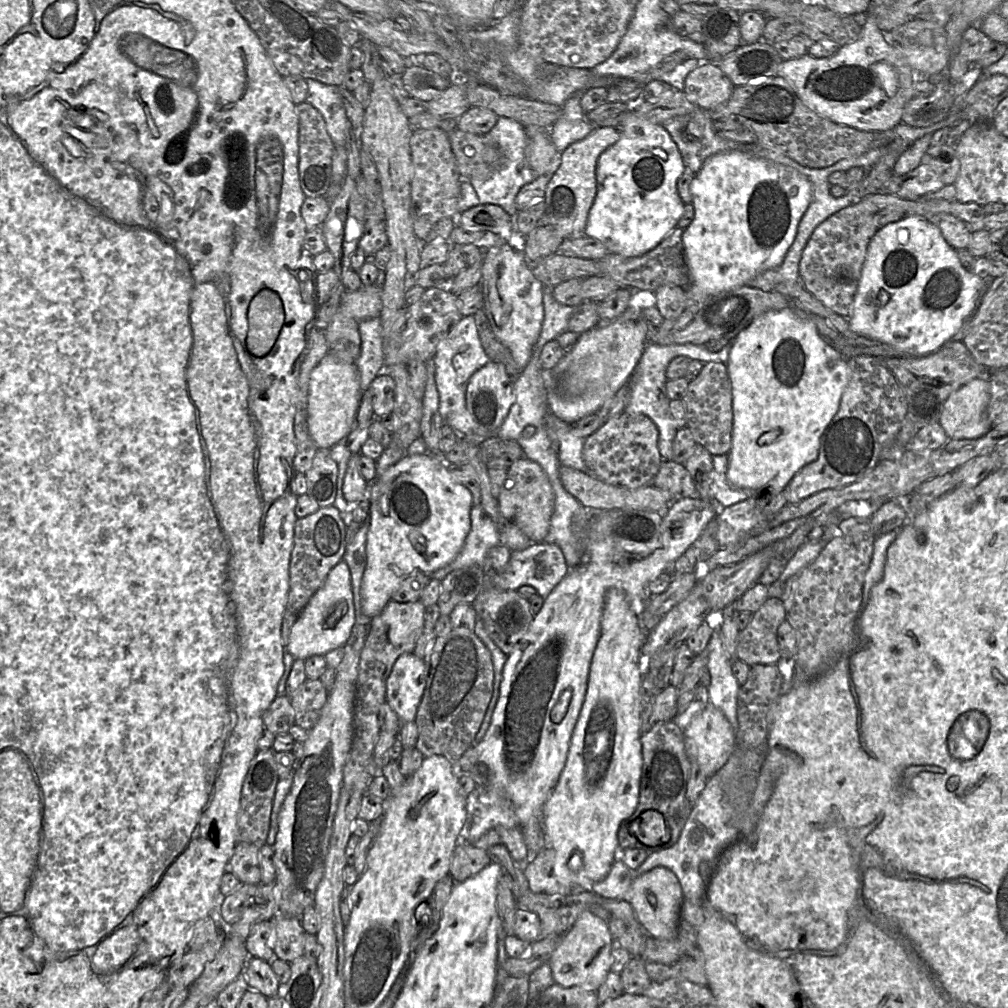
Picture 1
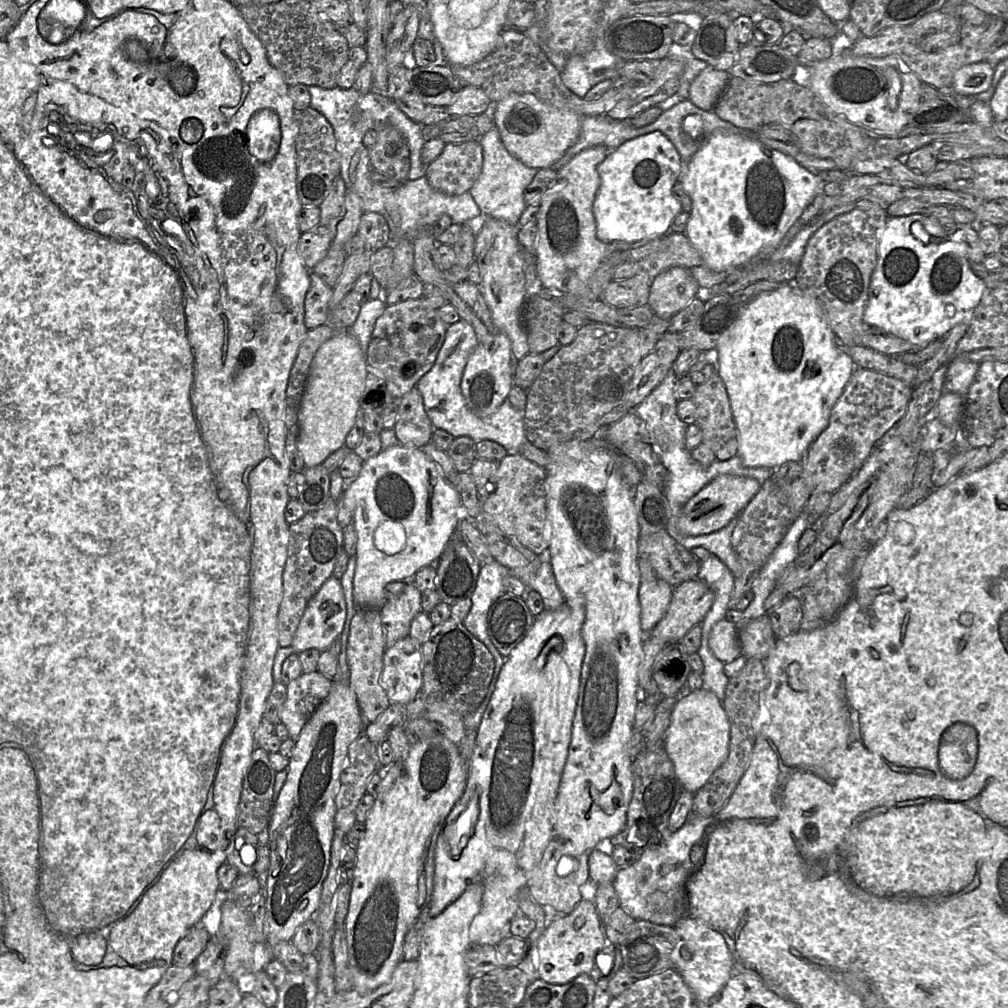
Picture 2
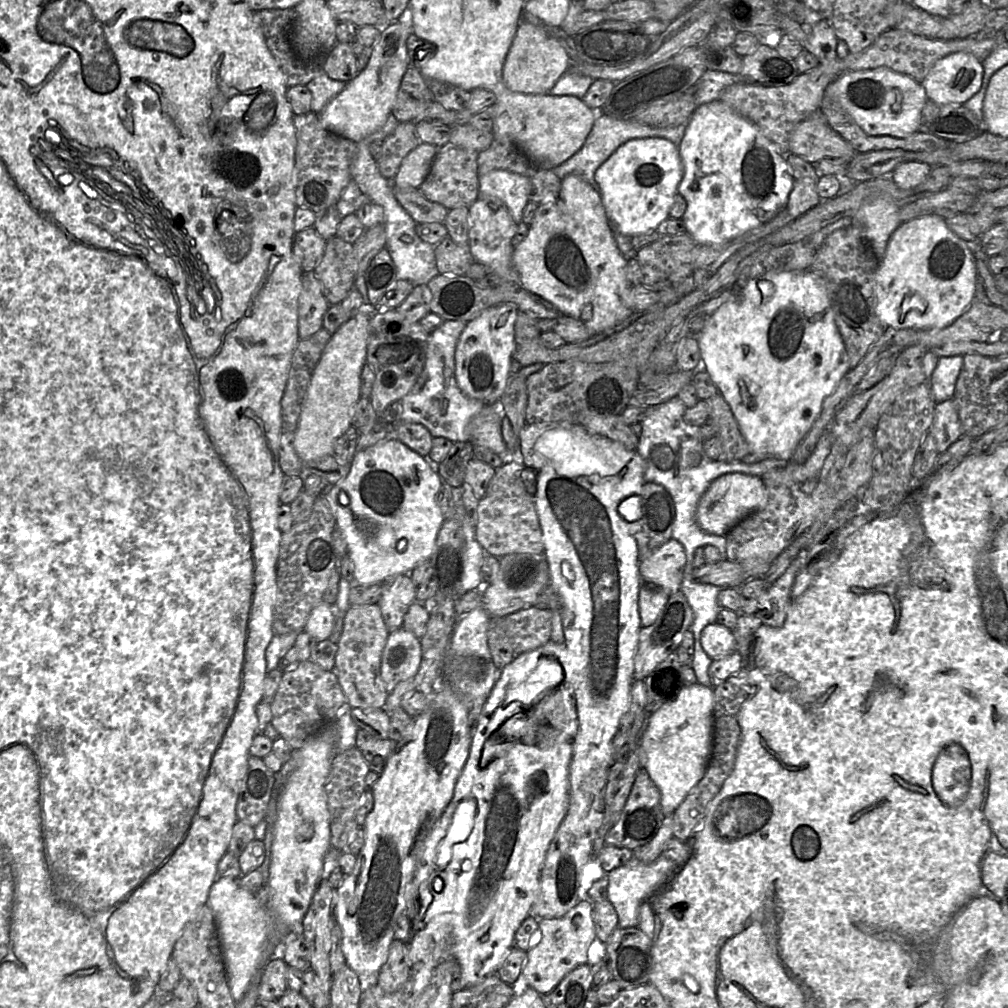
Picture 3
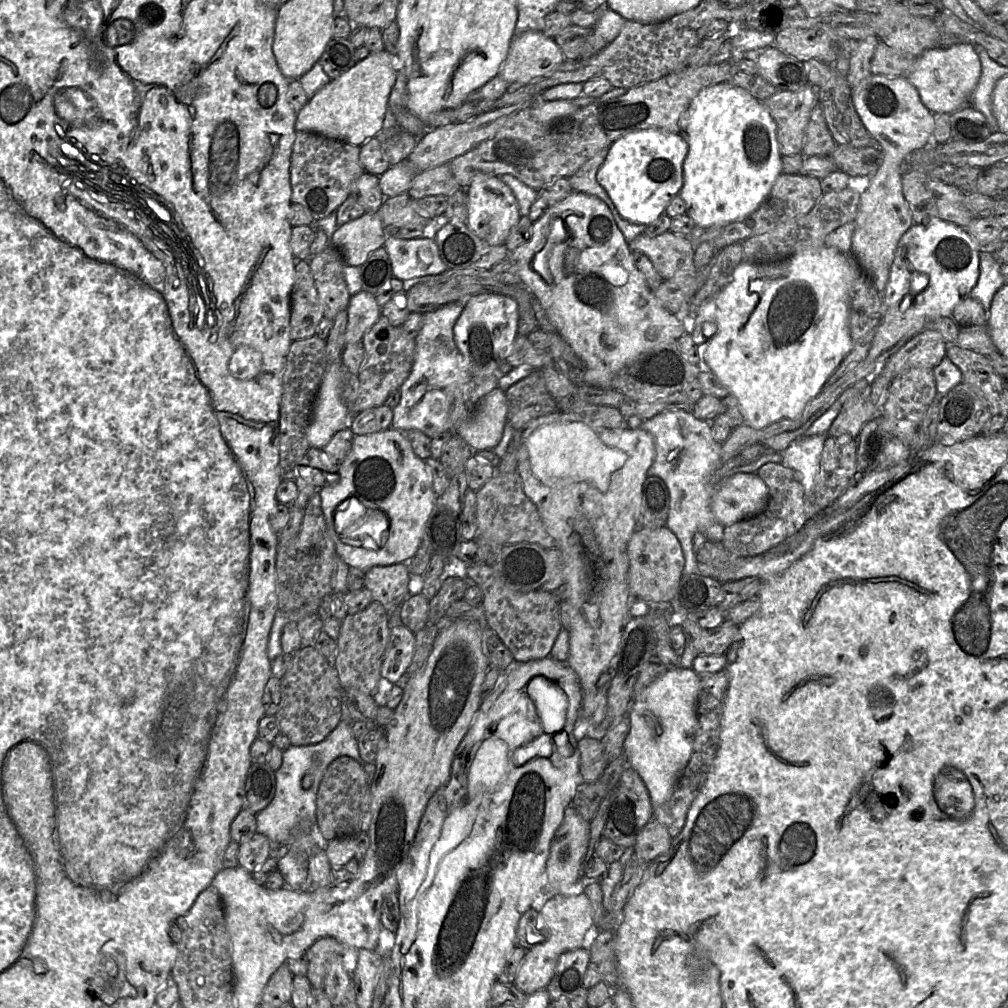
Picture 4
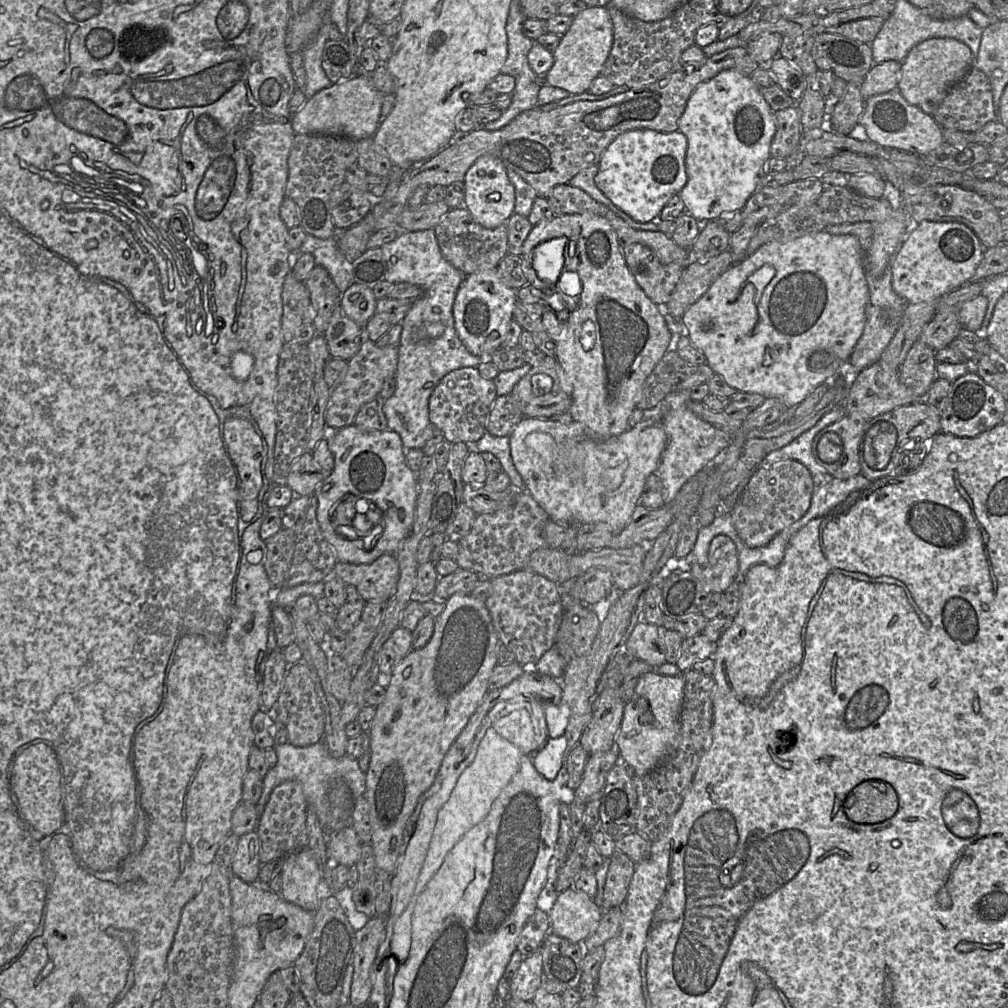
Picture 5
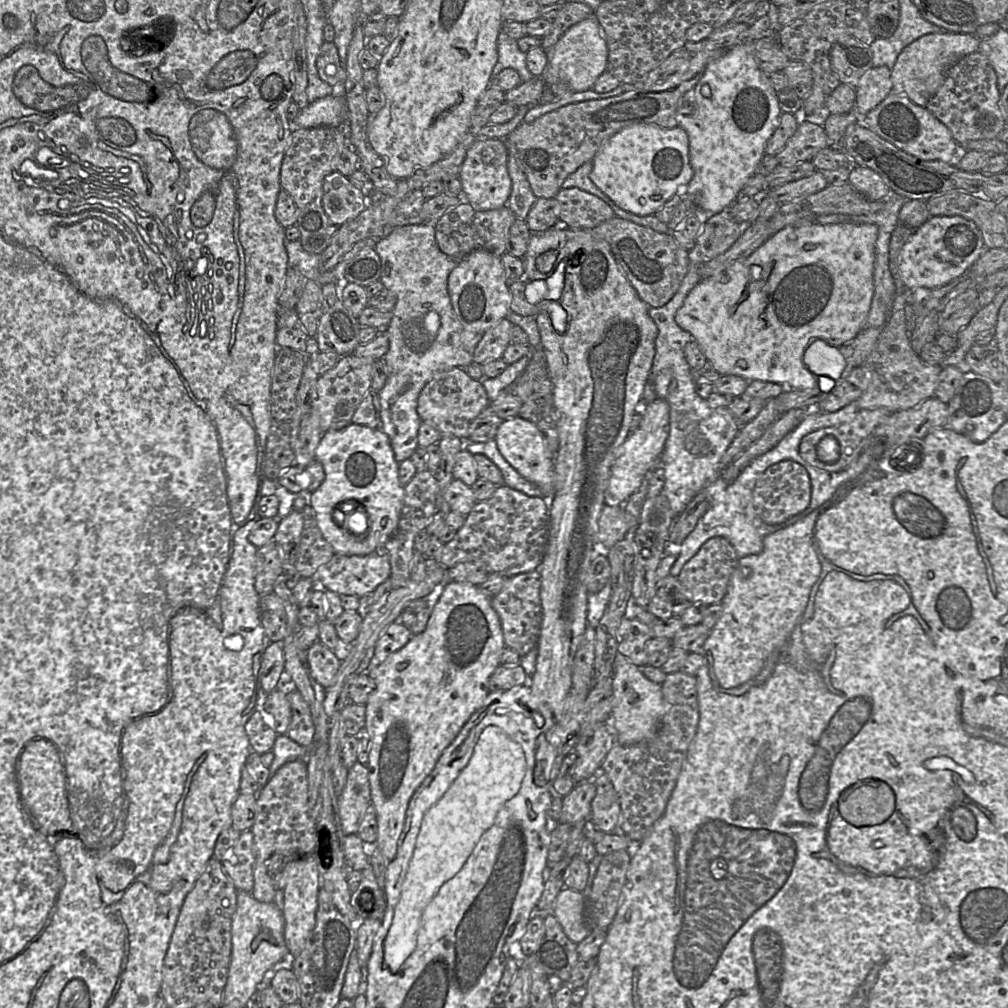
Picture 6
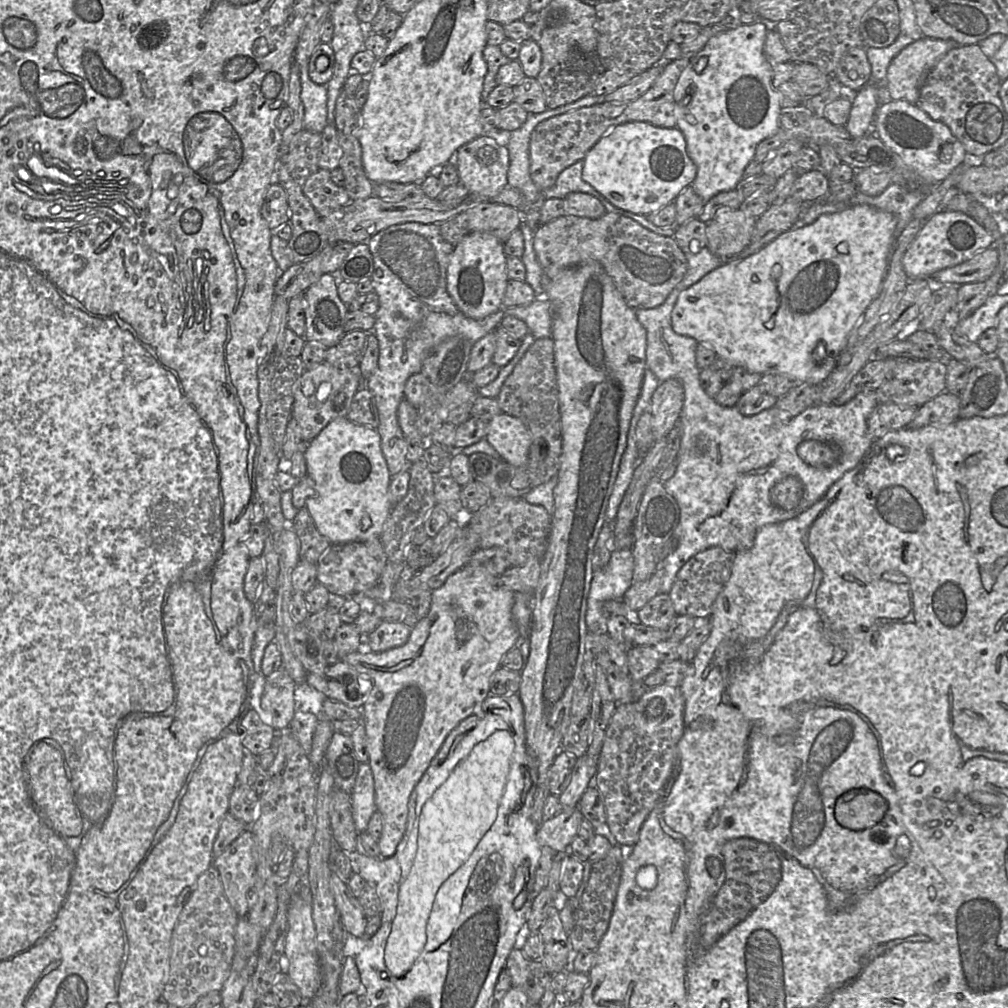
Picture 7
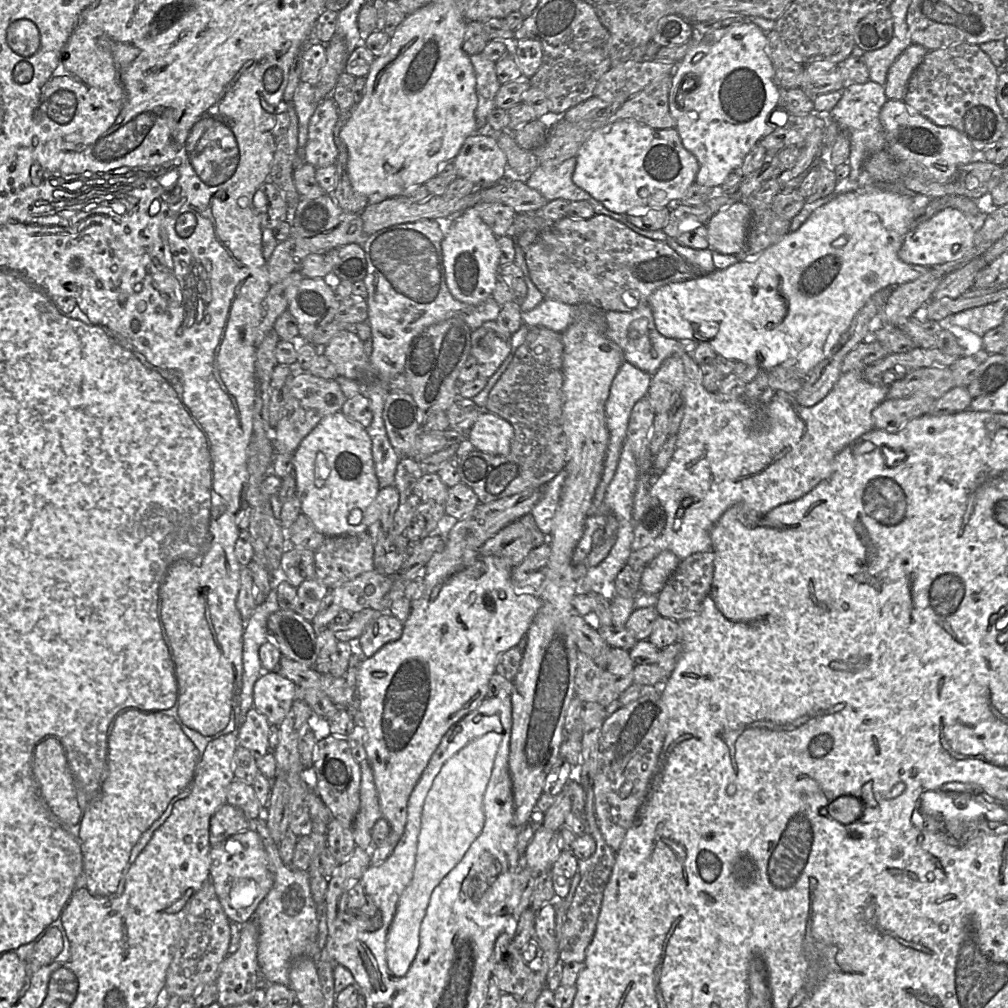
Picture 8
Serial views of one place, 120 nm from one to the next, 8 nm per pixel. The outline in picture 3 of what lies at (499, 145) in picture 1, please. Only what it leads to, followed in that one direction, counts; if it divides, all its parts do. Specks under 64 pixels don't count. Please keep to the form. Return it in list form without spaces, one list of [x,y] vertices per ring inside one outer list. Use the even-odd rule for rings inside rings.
[[[493,170],[479,176],[479,196],[500,199],[517,224],[522,221],[524,208],[529,202],[530,187],[530,177],[506,170]]]

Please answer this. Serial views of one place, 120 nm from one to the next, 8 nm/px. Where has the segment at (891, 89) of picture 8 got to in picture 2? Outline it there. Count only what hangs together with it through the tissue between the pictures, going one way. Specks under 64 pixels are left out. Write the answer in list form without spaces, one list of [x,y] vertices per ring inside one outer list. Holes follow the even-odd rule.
[[[987,62],[966,65],[953,77],[952,92],[959,96],[975,96],[987,91],[994,76],[994,66]]]

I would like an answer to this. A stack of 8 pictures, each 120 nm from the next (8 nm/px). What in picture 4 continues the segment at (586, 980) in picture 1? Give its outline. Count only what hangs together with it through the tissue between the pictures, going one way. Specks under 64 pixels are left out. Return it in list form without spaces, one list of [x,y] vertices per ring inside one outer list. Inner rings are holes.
[[[585,893],[550,899],[541,909],[541,915],[548,930],[548,938],[527,951],[514,980],[514,984],[527,995],[547,988],[555,973],[559,956],[566,951],[583,947],[586,933],[595,926],[593,908]]]

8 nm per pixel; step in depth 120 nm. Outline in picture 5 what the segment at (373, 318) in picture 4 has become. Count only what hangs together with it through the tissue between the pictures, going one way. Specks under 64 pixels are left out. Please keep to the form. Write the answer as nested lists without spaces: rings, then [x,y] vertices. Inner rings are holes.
[[[354,283],[342,294],[341,307],[346,316],[365,328],[365,324],[376,314],[377,300],[371,288]]]

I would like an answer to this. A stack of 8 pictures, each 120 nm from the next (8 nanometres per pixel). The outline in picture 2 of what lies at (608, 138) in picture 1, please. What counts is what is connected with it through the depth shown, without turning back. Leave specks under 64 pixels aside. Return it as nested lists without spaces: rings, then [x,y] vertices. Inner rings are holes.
[[[594,146],[581,151],[560,170],[544,195],[537,215],[535,245],[537,275],[543,289],[578,294],[609,254],[610,243],[597,237],[593,203],[600,187],[598,165],[609,150]]]

